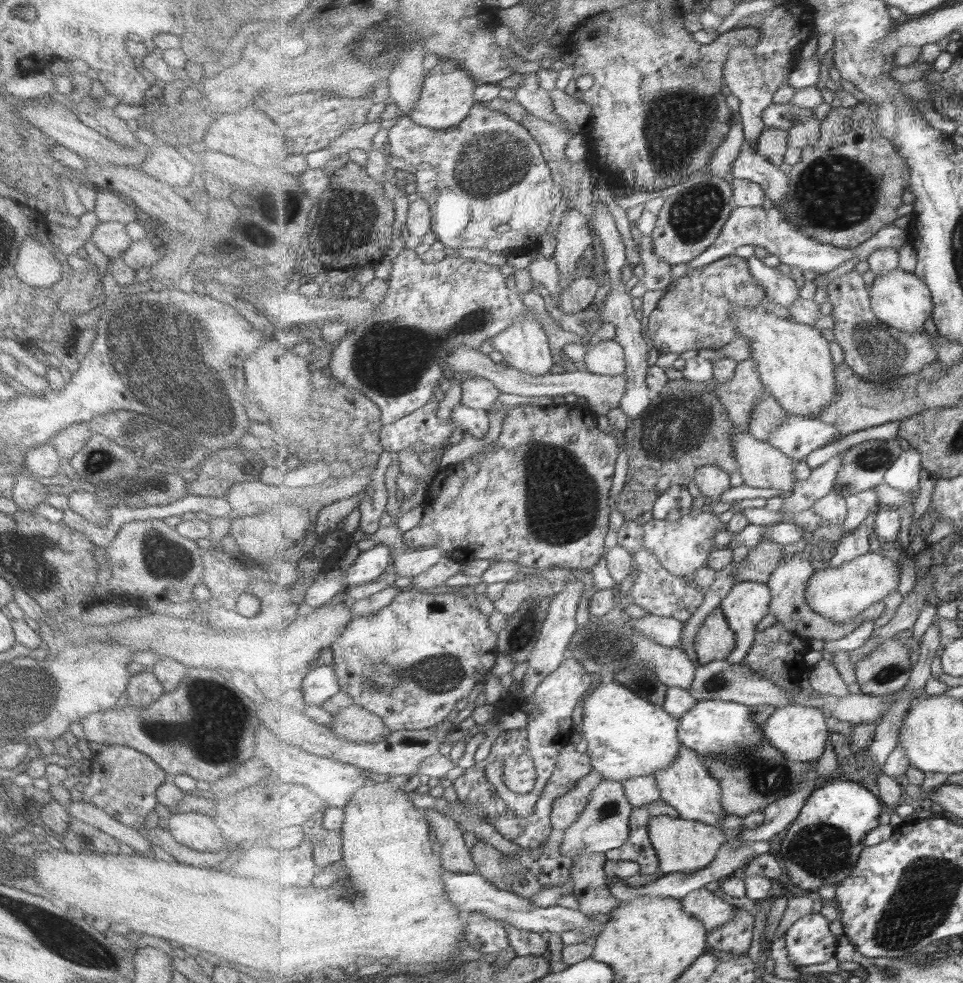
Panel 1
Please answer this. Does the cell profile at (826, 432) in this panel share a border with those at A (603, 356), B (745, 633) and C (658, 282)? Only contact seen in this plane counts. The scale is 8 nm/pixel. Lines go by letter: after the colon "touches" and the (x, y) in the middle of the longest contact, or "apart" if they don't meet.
A: apart
B: apart
C: apart

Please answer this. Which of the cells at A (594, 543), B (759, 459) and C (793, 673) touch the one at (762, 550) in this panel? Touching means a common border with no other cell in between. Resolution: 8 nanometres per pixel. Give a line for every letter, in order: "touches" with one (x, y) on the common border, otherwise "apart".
A: apart
B: apart
C: apart

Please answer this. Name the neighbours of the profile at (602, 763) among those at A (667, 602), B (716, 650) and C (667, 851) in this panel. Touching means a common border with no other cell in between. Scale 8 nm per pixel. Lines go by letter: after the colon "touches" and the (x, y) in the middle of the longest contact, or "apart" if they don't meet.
A: apart
B: apart
C: apart

